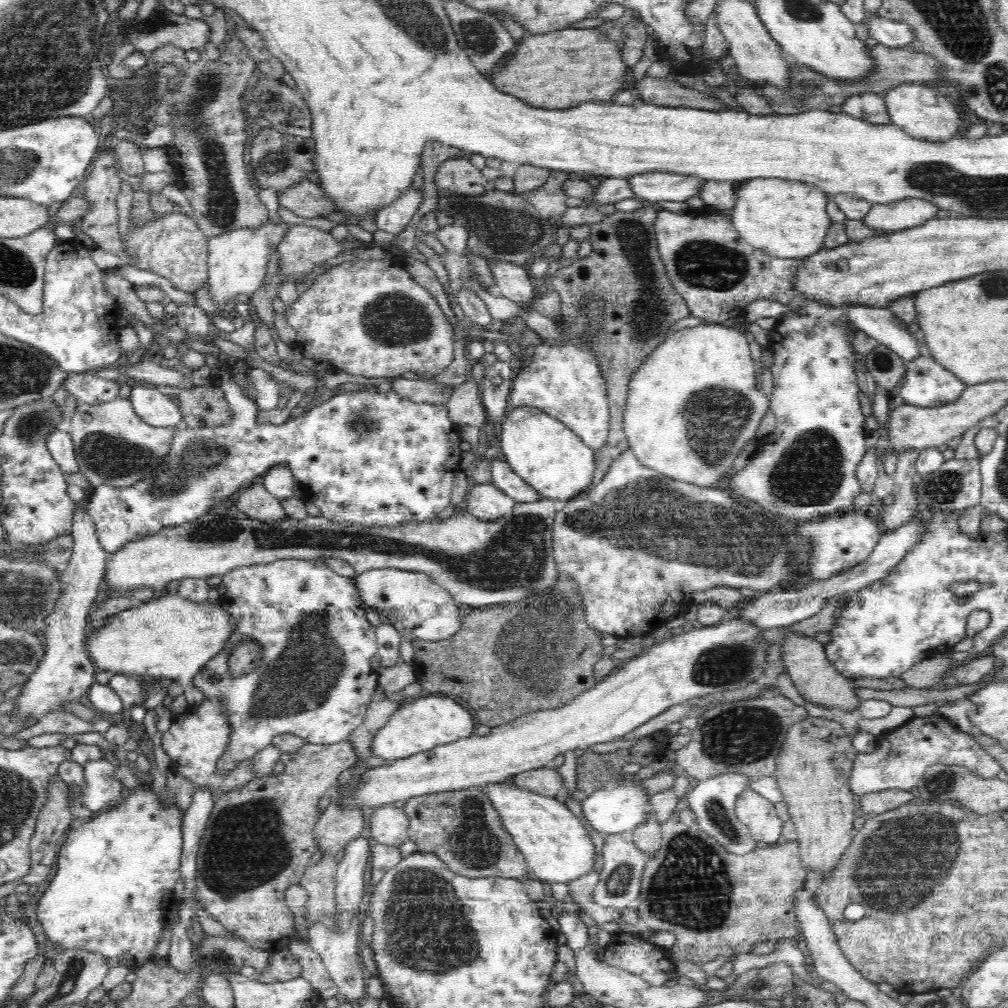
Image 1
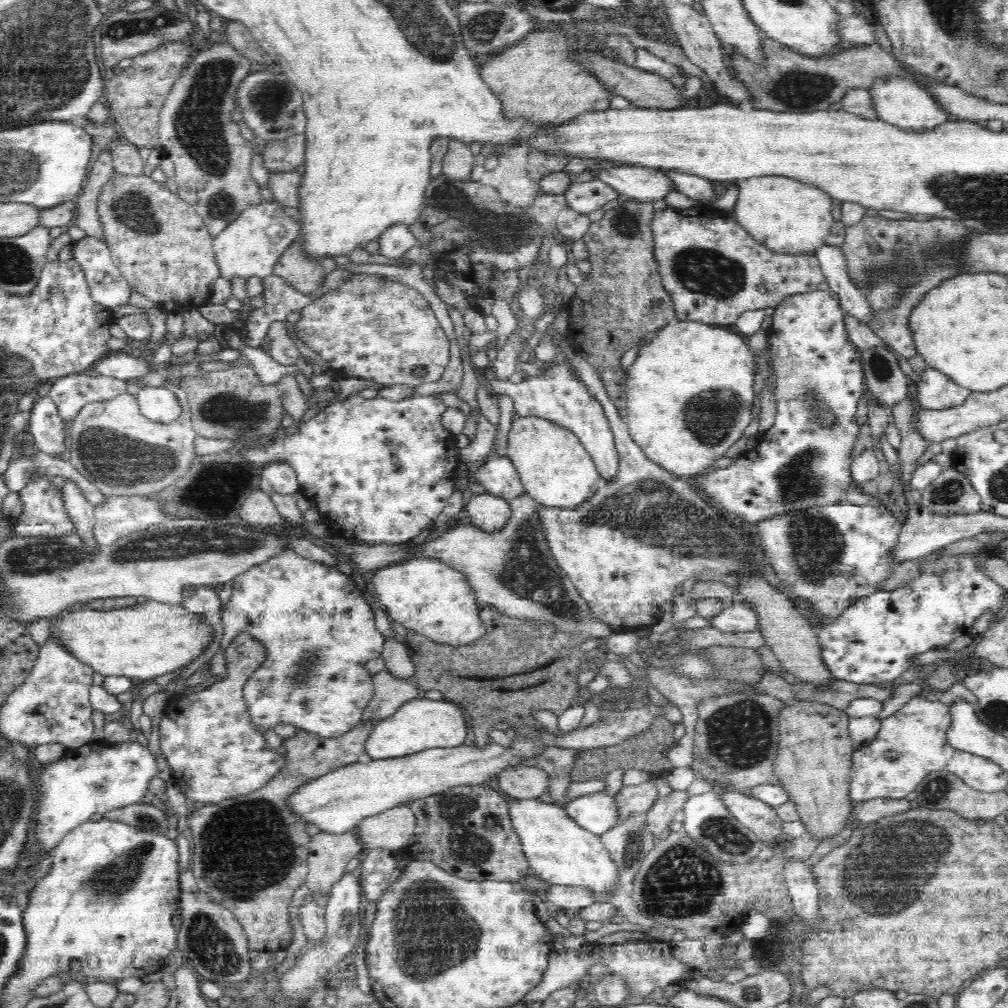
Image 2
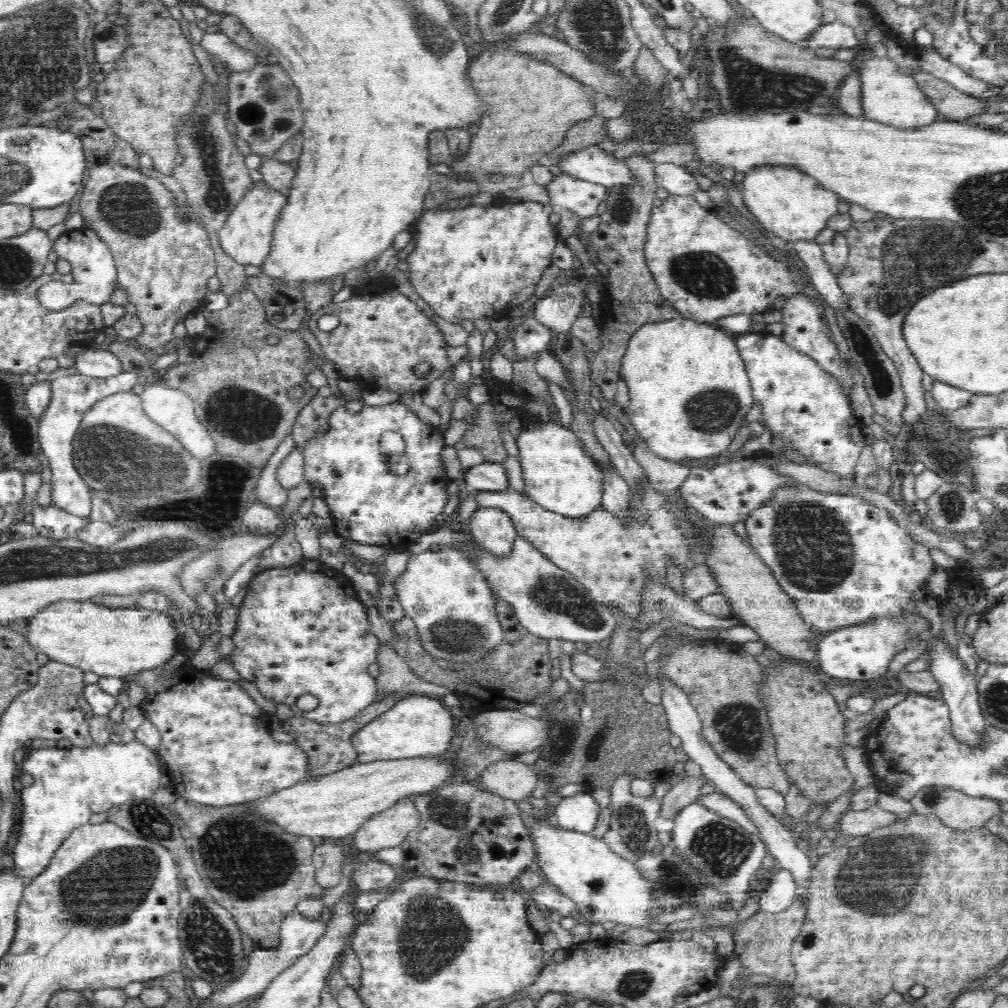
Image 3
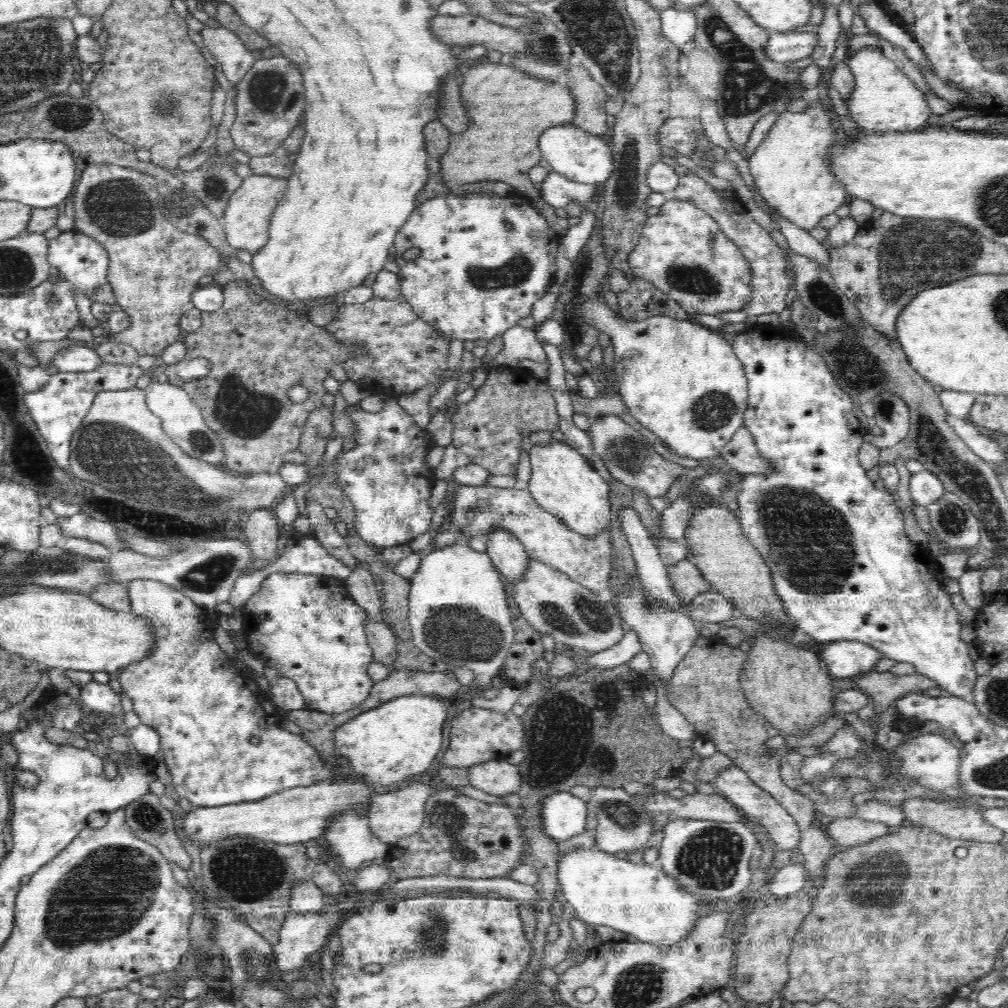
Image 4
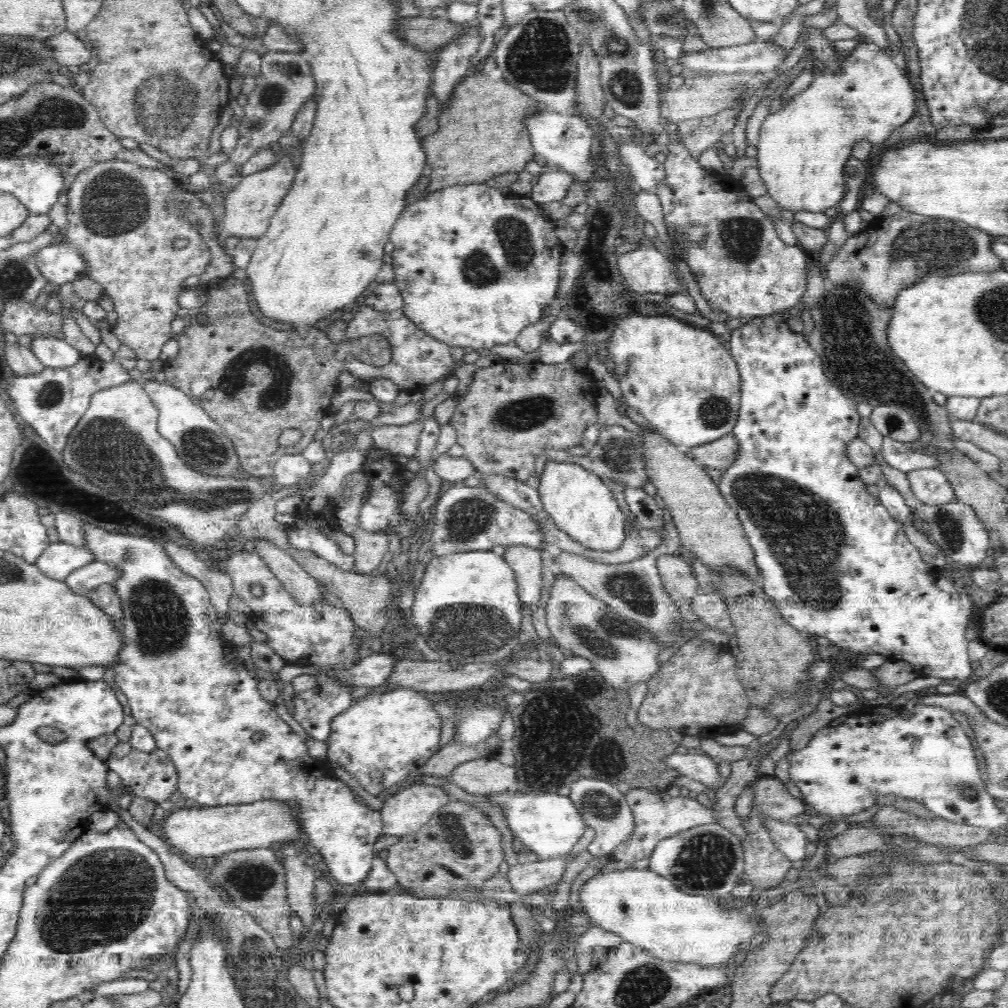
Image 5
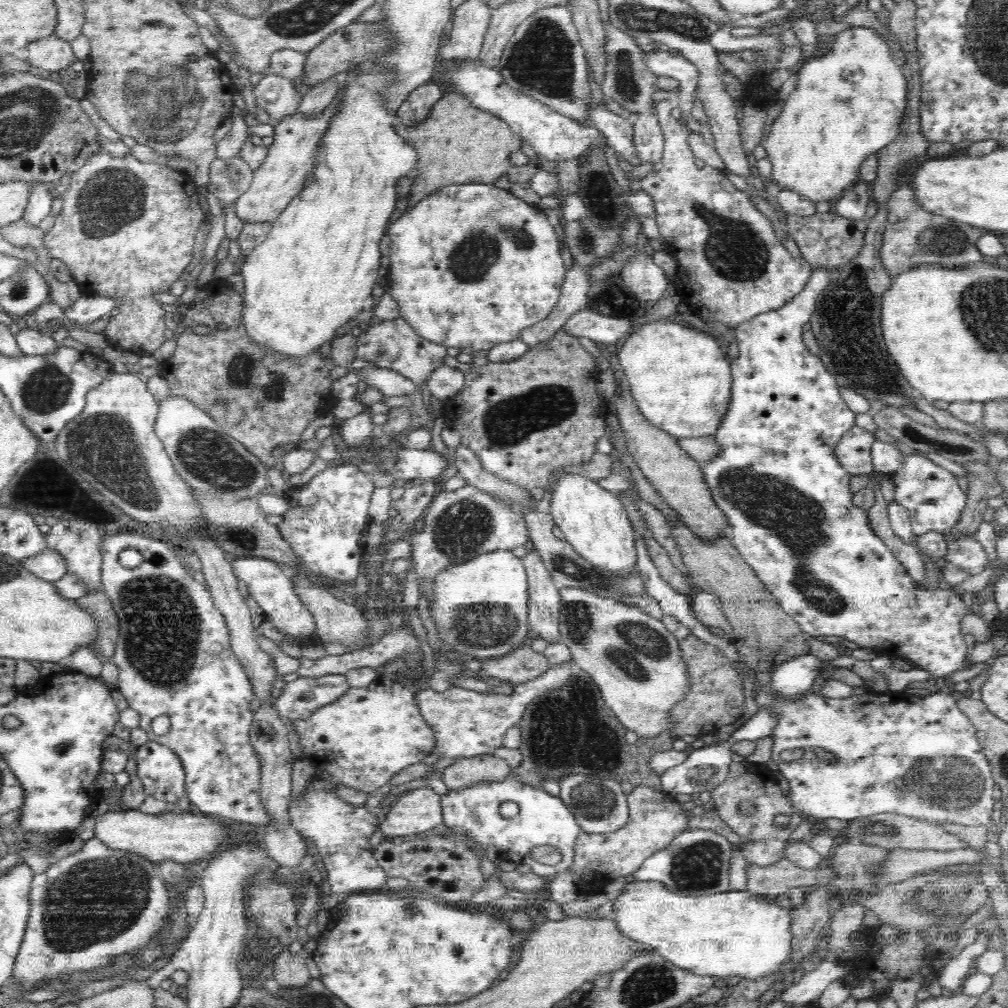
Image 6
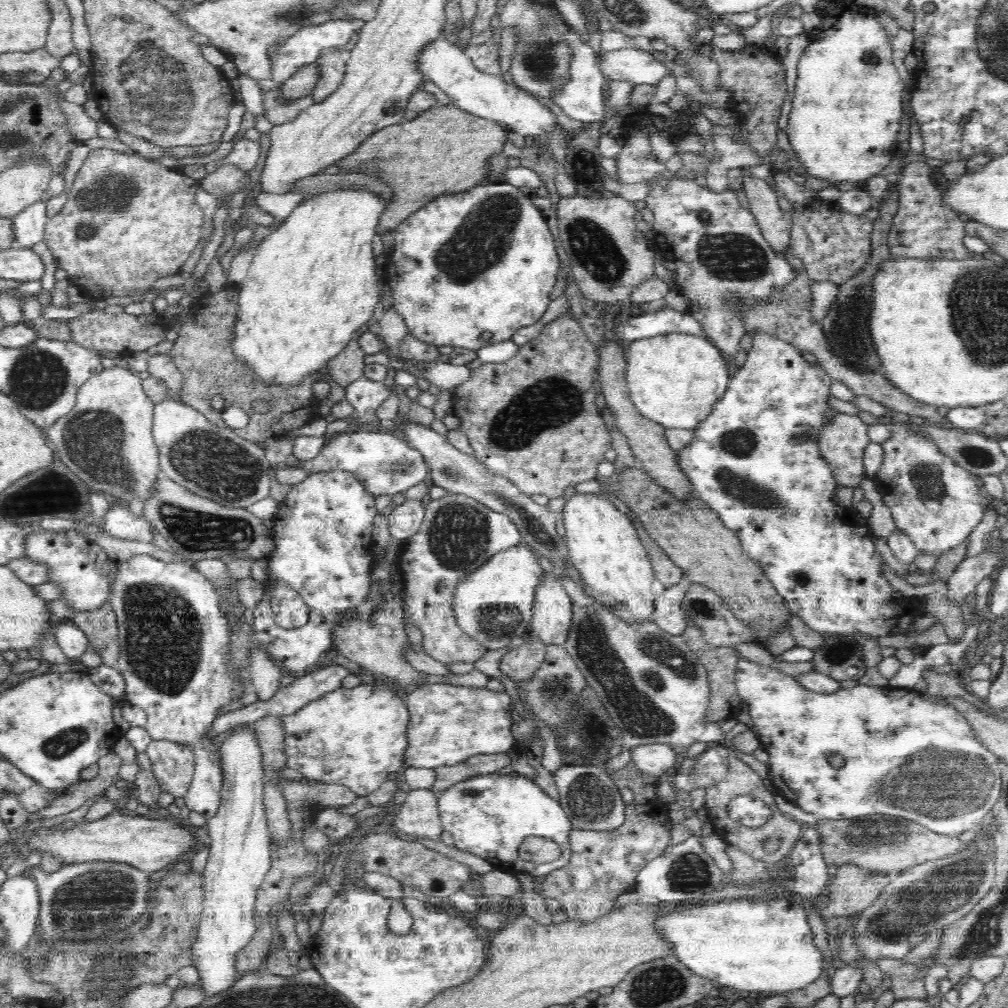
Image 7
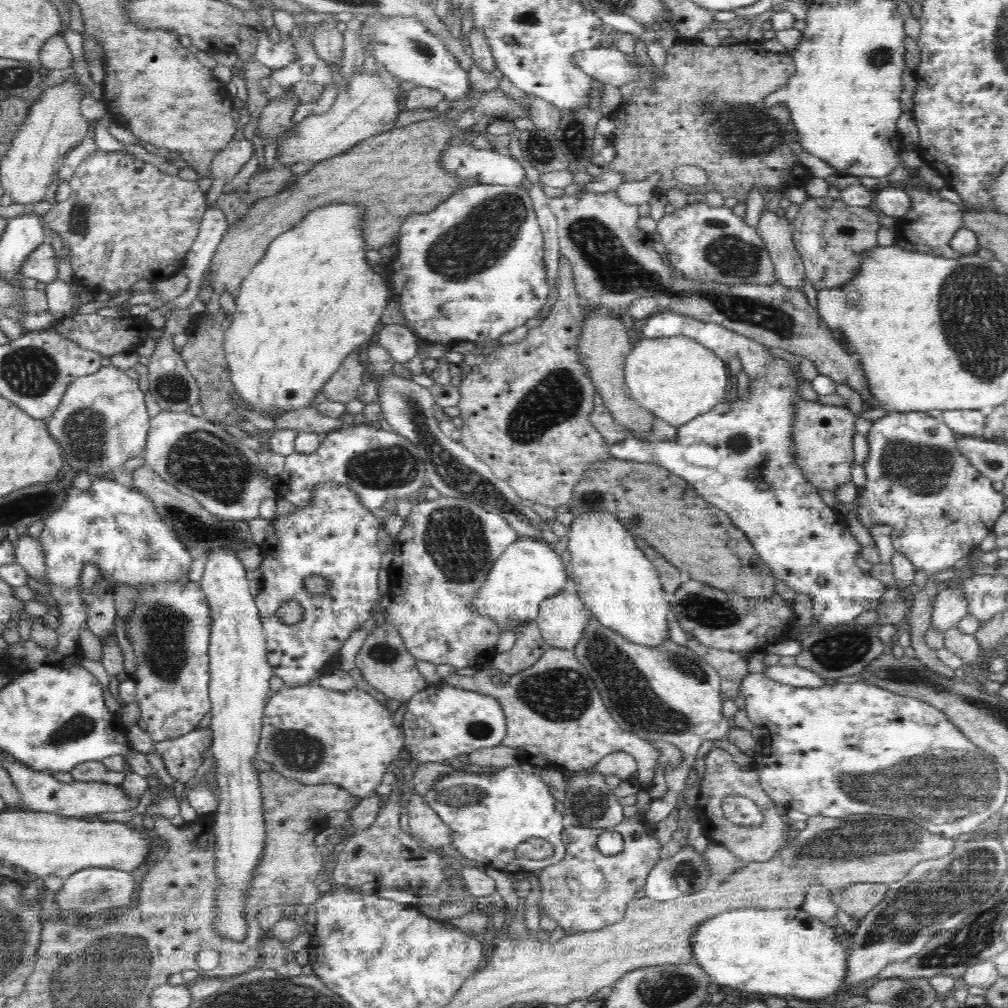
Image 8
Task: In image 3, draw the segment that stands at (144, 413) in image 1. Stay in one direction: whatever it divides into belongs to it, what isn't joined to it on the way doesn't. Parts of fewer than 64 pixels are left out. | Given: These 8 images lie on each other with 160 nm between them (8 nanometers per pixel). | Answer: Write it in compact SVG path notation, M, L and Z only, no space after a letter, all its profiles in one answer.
M148 381L144 382L144 391L140 398L146 415L154 420L156 424L160 424L172 436L175 436L182 443L182 447L190 452L190 455L194 456L198 461L201 462L217 452L214 439L211 438L206 427L202 426L200 421L198 421L198 417L196 417L194 401L192 401L190 395L176 388L170 388L165 383Z

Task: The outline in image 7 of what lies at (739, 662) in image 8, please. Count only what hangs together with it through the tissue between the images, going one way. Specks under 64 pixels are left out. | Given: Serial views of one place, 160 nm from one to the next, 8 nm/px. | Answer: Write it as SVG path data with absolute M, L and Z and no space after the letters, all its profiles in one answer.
M689 625L681 634L692 652L696 653L696 657L706 667L708 671L708 685L710 685L710 698L708 698L708 708L706 710L706 719L712 722L719 720L736 718L740 711L740 703L743 701L739 697L736 685L735 674L738 664L739 653L732 647L717 647L708 644L704 635L699 628Z

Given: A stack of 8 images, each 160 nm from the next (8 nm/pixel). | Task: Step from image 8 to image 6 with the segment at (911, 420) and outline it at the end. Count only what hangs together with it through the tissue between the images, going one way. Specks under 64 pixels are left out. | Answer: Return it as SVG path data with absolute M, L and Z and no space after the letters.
M906 454L900 468L891 473L894 488L893 501L904 507L910 515L910 523L916 536L926 532L951 531L960 521L962 512L967 506L967 494L963 482L954 474L934 464L922 454Z

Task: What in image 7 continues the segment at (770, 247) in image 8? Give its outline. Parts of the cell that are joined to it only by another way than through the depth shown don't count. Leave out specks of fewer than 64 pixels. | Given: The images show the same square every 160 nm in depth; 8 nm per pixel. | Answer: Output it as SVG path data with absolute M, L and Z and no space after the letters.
M740 166L743 180L743 191L747 196L748 209L755 215L756 224L760 227L766 242L776 253L785 255L790 244L793 211L780 209L779 197L776 195L771 180L750 177L745 171L748 166Z

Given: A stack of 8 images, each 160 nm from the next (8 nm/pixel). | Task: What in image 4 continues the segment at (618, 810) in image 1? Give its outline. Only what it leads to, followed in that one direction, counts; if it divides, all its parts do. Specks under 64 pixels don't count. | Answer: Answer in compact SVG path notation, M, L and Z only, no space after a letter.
M556 792L544 799L540 813L541 830L556 842L585 831L587 803L569 792Z

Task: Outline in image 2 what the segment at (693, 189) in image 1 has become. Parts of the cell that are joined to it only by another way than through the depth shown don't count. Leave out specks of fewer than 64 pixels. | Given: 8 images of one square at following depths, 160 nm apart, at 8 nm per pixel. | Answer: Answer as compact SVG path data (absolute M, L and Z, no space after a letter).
M614 165L591 171L596 179L617 190L624 199L655 201L664 199L670 191L675 191L670 178L659 169L634 165Z

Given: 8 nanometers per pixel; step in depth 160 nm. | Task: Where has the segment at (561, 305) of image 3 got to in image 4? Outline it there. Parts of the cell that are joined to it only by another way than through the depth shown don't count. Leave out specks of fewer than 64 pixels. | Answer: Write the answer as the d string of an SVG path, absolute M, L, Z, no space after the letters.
M602 298L580 302L574 306L574 313L578 319L584 319L608 334L614 350L613 368L619 384L618 393L630 414L666 443L668 450L680 457L717 461L733 434L742 428L743 414L748 408L745 370L723 333L688 319L678 320L667 316L626 321L620 314L614 313Z

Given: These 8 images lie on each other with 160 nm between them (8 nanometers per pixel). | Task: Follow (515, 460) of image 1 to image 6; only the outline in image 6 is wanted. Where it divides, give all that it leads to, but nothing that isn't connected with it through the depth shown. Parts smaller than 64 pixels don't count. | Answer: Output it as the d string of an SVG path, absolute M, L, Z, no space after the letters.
M564 473L558 475L556 481L551 496L551 514L565 539L590 564L607 570L618 578L628 578L630 572L637 570L638 555L628 512L618 495L580 475Z

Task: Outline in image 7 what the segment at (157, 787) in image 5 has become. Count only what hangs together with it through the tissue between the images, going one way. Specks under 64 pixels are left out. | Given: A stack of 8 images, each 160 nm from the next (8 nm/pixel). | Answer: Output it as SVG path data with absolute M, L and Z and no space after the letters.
M166 739L153 740L145 750L152 761L152 773L162 792L183 797L189 789L196 766L196 751L192 745Z

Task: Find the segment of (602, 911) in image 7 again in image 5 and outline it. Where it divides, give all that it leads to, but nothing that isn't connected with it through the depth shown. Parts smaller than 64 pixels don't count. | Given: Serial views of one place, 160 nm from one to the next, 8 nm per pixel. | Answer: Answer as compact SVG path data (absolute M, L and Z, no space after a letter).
M631 788L625 799L633 812L635 825L629 837L614 848L609 857L614 860L624 860L624 862L638 862L649 858L654 847L664 838L670 838L675 833L691 829L693 826L716 822L716 816L710 806L698 803L696 799L687 797L672 797L666 792L652 793L645 788Z

